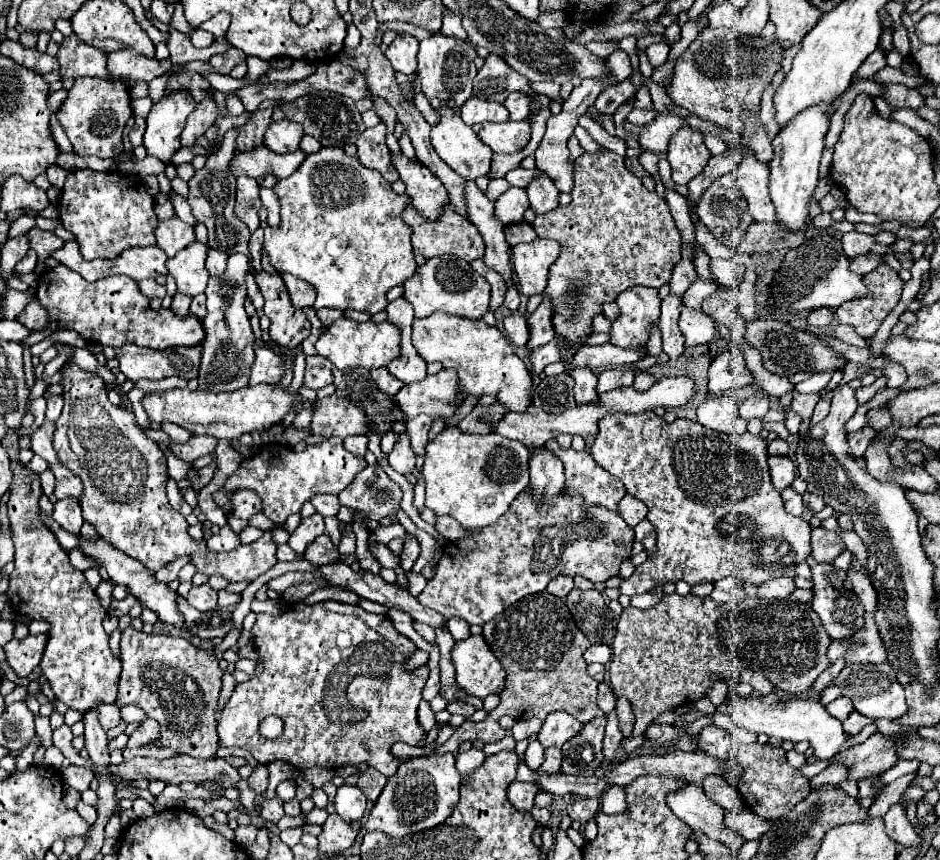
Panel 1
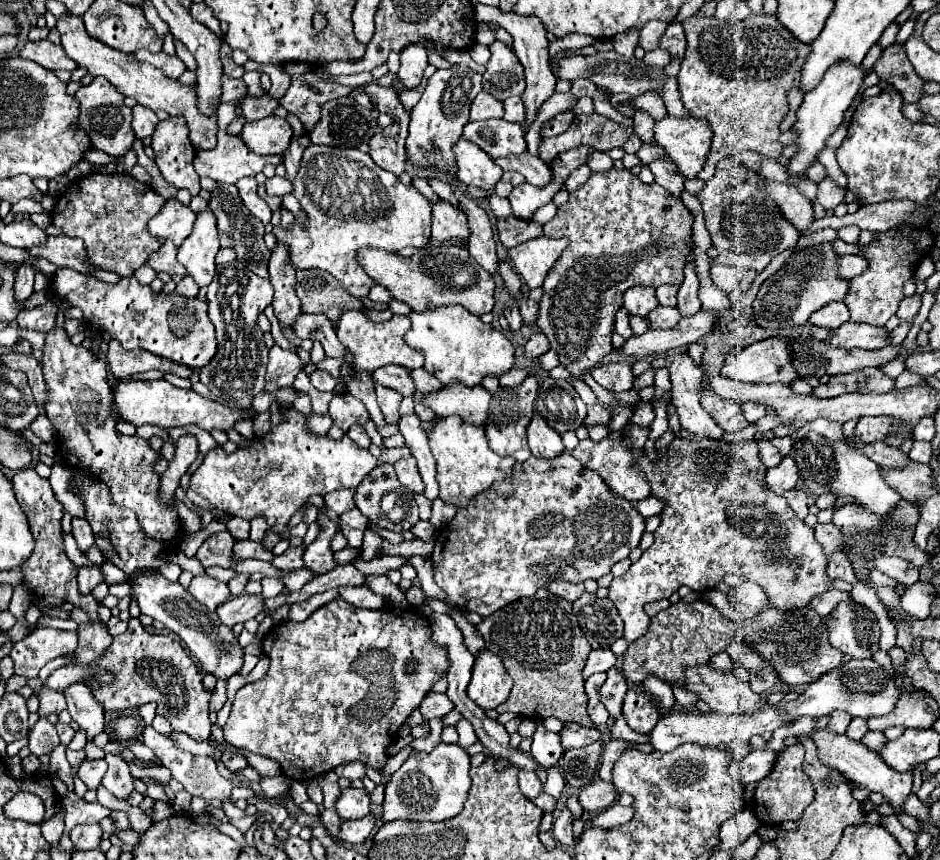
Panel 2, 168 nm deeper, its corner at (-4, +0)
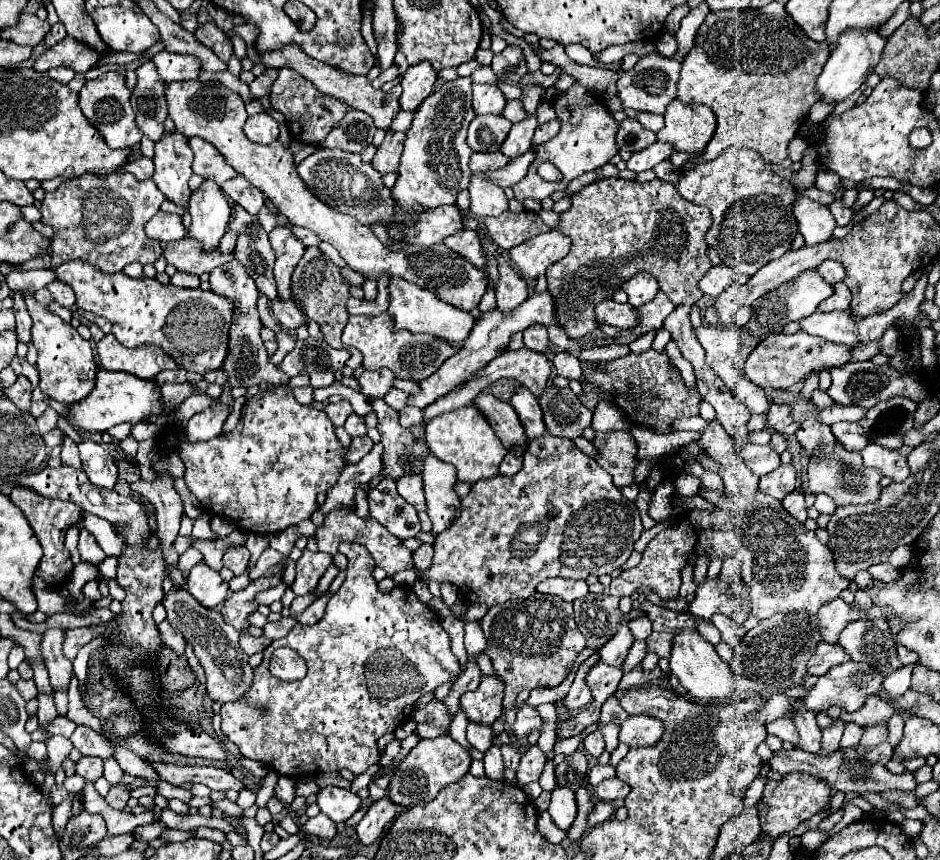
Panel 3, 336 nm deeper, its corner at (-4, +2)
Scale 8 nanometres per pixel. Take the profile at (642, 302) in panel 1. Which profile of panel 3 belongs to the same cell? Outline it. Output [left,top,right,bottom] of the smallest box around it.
[623,272,659,308]

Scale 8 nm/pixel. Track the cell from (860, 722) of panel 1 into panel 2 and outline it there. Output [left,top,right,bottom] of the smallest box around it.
[845,718,867,740]

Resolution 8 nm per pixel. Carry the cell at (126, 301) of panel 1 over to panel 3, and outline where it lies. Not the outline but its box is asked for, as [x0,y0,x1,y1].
[55,260,233,374]

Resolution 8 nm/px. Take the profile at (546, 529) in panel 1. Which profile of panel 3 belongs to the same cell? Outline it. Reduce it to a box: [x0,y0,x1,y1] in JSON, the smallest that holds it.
[421,434,643,608]

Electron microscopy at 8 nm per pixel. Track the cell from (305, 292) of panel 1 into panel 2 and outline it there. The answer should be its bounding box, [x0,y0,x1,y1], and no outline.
[297,268,393,326]

